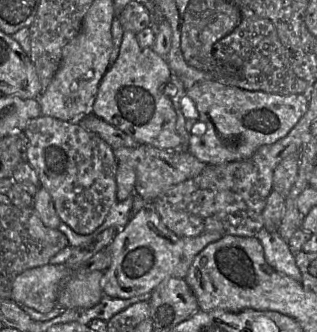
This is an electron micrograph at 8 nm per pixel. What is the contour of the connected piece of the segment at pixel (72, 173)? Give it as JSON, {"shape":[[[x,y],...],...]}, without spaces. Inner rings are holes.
{"shape":[[[45,115],[31,119],[24,132],[29,140],[25,160],[35,170],[41,186],[50,194],[61,222],[78,234],[93,233],[105,221],[111,207],[118,202],[115,179],[118,162],[111,146],[96,134],[82,128],[78,121],[63,121]]]}

